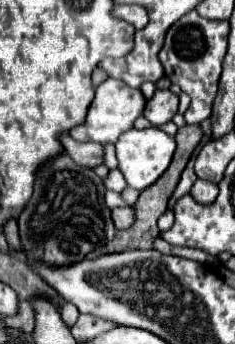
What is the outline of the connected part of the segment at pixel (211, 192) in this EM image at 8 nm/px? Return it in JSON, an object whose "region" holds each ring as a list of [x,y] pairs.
{"region":[[[197,178],[195,184],[193,184],[193,188],[191,188],[191,194],[193,194],[193,198],[195,198],[197,202],[209,204],[209,202],[213,202],[213,200],[217,198],[219,188],[217,188],[217,184],[213,184],[213,182],[209,182],[209,180]]]}

